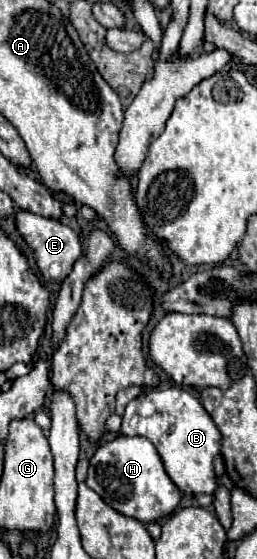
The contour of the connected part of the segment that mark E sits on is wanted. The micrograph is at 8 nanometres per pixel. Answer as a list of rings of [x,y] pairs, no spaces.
[[[20,210],[16,214],[16,226],[18,226],[18,232],[30,244],[30,248],[34,250],[36,264],[38,264],[38,268],[40,268],[40,272],[42,272],[42,276],[46,280],[62,282],[70,274],[70,270],[74,268],[74,262],[78,262],[78,258],[82,258],[82,254],[84,254],[80,236],[70,226],[66,226],[66,224],[62,224],[58,220],[44,218],[44,216]]]

